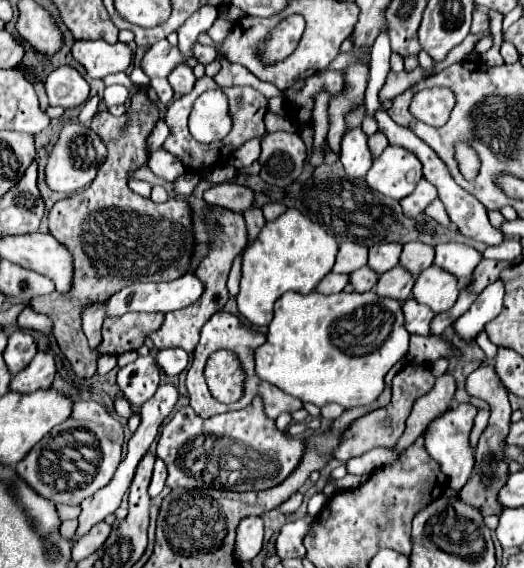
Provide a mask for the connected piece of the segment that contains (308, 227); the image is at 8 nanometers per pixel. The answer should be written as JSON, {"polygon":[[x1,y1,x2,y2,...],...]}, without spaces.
{"polygon":[[286,209,278,219,268,221,258,237,242,253,242,279,238,311,252,325,268,325,276,299,286,291,310,293,332,271,338,243,320,225,312,223,298,209]]}

